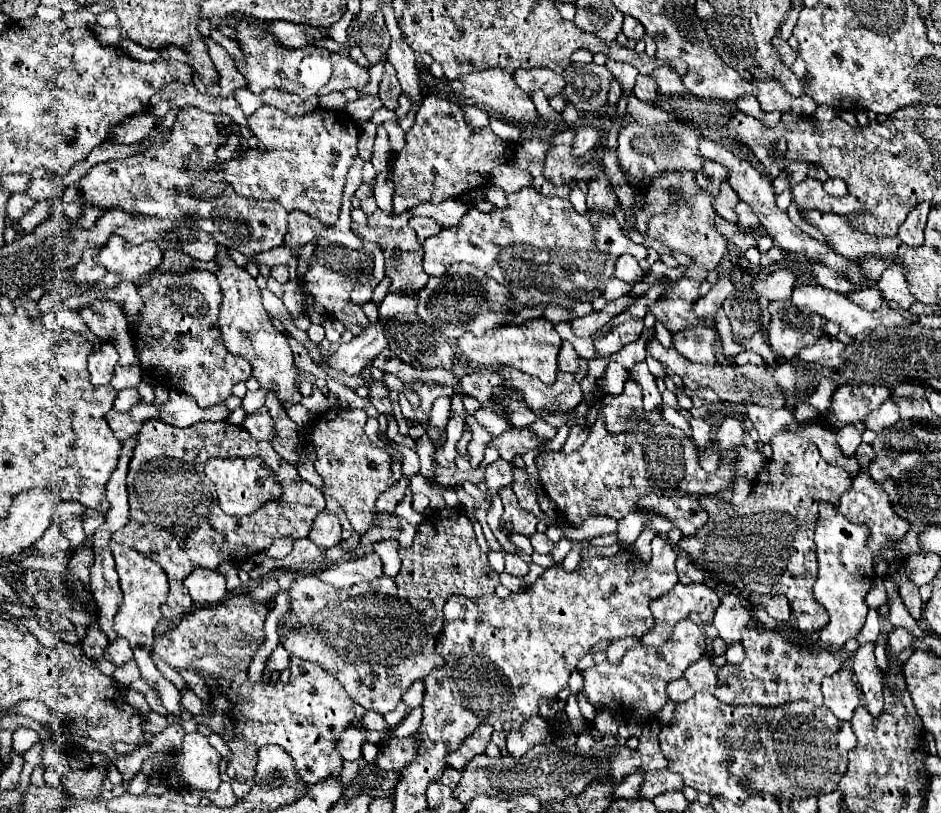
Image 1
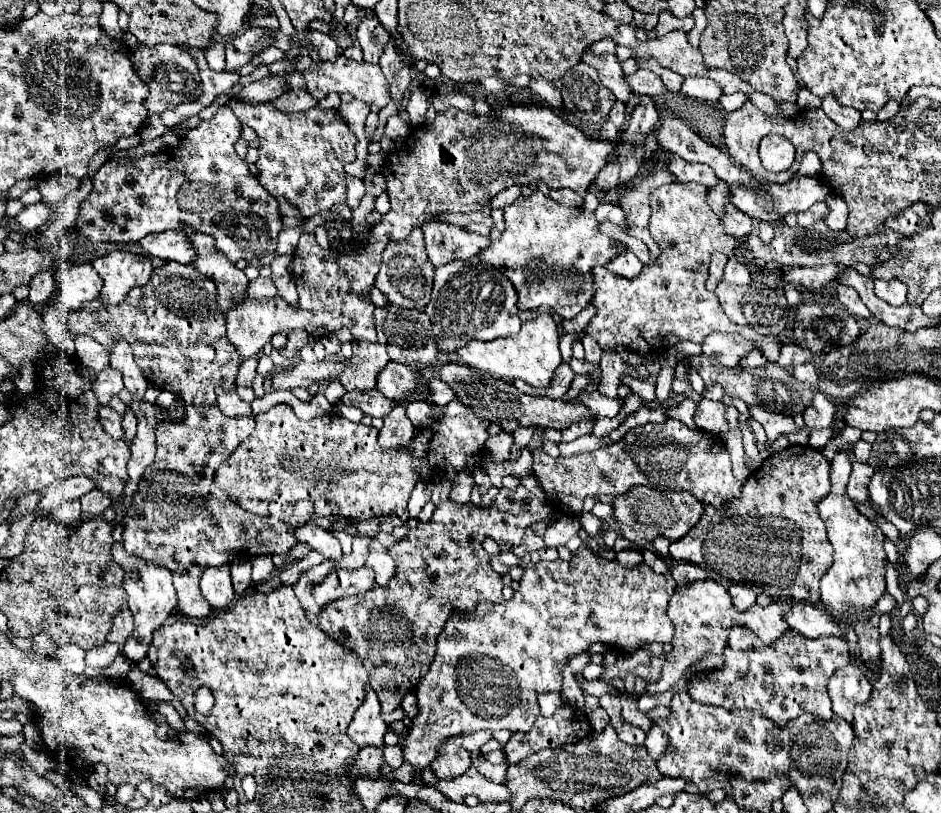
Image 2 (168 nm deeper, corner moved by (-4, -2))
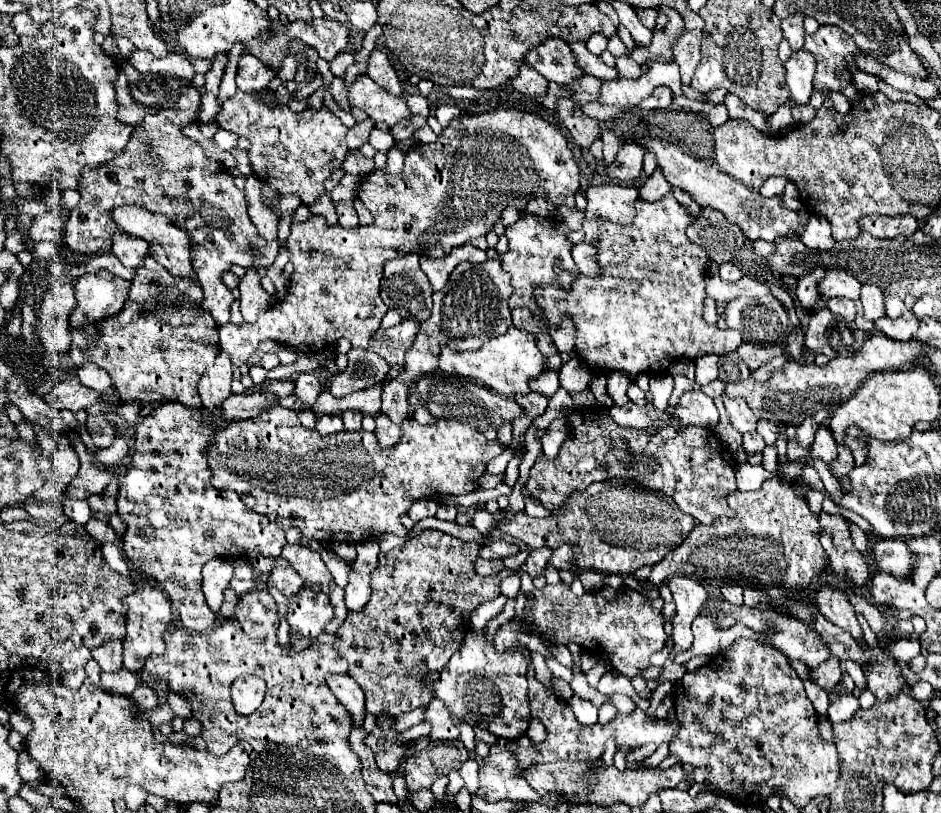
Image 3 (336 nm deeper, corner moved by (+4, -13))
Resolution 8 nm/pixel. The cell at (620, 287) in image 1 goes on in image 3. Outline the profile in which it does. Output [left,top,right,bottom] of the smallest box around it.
[536,194,742,378]

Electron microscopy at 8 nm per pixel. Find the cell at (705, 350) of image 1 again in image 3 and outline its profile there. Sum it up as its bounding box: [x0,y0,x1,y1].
[736,342,786,370]

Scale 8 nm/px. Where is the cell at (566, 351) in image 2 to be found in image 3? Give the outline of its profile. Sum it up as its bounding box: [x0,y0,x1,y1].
[530,372,560,398]

